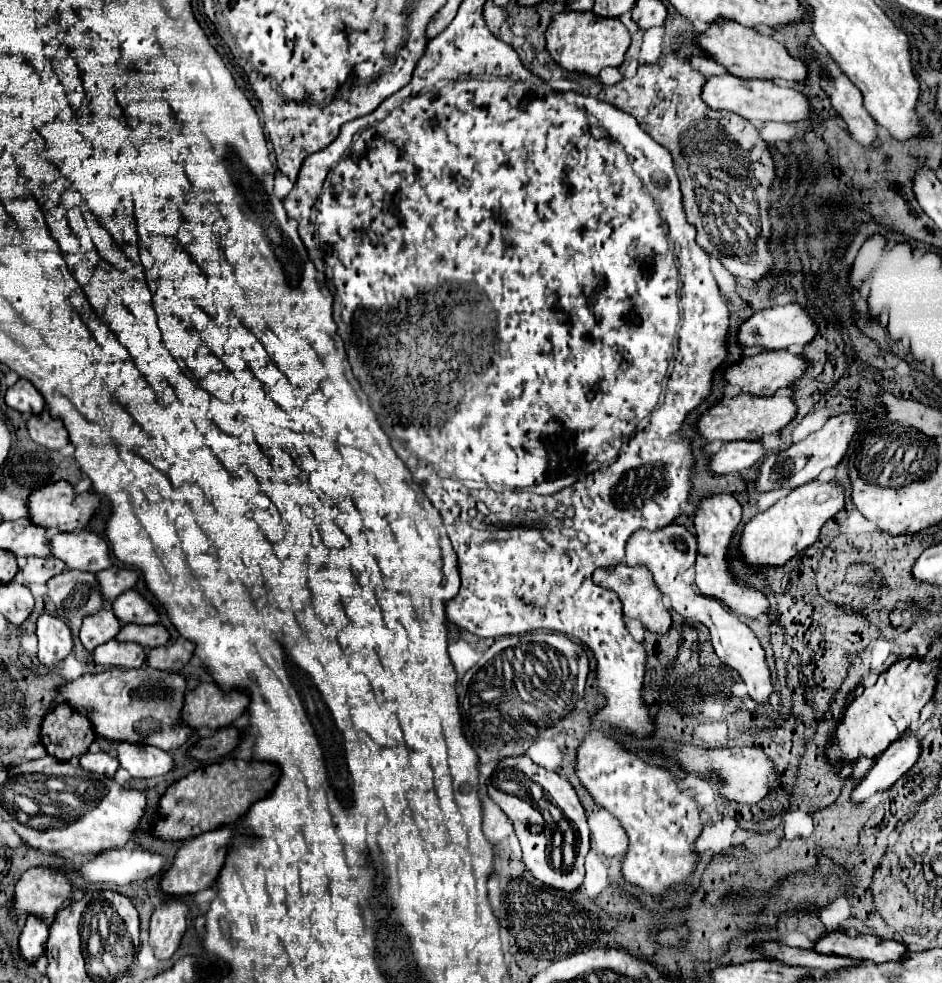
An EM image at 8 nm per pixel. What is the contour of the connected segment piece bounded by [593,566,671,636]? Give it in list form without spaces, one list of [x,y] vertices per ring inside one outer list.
[[[617,566],[615,570],[595,570],[593,572],[593,580],[601,586],[605,586],[607,590],[613,590],[621,604],[623,604],[623,614],[627,618],[637,618],[649,632],[653,634],[667,634],[671,630],[671,614],[665,608],[663,600],[661,600],[661,592],[655,586],[653,578],[647,574],[645,568],[629,568],[629,566]]]

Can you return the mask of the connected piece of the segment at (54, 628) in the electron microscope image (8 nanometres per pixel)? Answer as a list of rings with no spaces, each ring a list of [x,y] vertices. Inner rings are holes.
[[[43,614],[37,620],[37,638],[39,638],[37,658],[43,666],[59,664],[73,652],[71,630],[63,620],[55,616]]]

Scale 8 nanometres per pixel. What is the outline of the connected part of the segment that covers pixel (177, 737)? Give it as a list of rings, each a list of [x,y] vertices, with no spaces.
[[[145,666],[137,670],[111,668],[101,674],[83,674],[57,688],[65,704],[91,720],[97,736],[119,742],[115,746],[115,758],[133,778],[153,778],[169,772],[173,768],[173,758],[165,750],[179,748],[193,734],[193,730],[181,726],[179,720],[183,690],[185,678],[181,674],[149,670]]]

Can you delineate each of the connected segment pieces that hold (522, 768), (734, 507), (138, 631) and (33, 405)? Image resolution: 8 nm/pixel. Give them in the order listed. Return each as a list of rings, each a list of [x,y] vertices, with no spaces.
[[[527,756],[505,758],[487,780],[491,800],[513,822],[523,848],[523,862],[531,874],[555,890],[573,894],[583,884],[585,856],[589,852],[589,824],[585,808],[573,786]]]
[[[711,494],[699,502],[695,516],[693,516],[693,526],[697,532],[697,562],[695,562],[697,578],[695,578],[695,584],[701,594],[721,598],[737,614],[757,618],[769,610],[769,602],[767,602],[765,594],[735,582],[729,574],[729,564],[727,564],[727,548],[731,542],[731,534],[735,532],[739,522],[741,522],[741,504],[731,494]]]
[[[125,624],[121,626],[121,632],[115,636],[117,642],[135,642],[143,648],[155,648],[163,646],[169,640],[169,632],[163,626],[133,626]]]
[[[17,380],[5,394],[5,404],[21,414],[41,414],[45,402],[37,388],[27,380]]]

